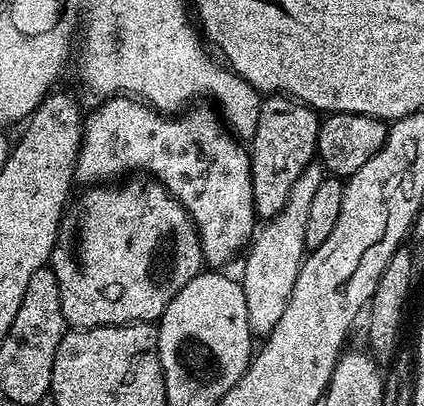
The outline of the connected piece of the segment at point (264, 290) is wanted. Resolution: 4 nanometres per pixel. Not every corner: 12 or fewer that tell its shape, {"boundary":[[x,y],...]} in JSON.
{"boundary":[[310,162],[285,208],[258,227],[241,285],[252,335],[293,296],[309,207],[325,171]]}

